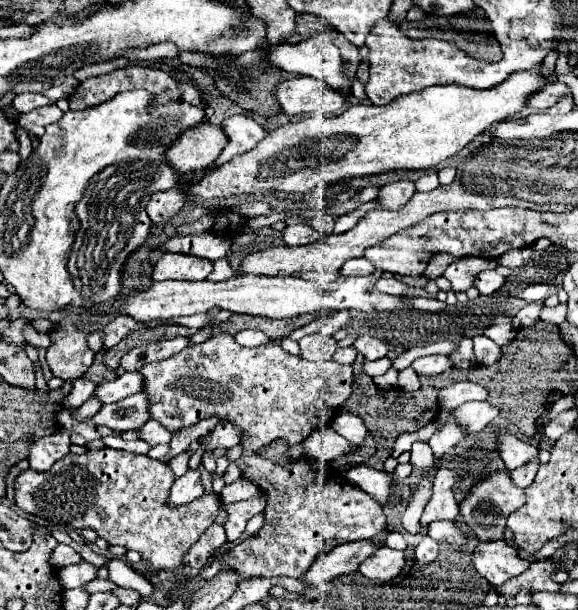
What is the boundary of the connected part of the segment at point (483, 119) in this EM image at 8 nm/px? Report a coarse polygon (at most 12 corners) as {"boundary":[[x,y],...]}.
{"boundary":[[443,84],[269,132],[203,202],[427,170],[551,84]]}

